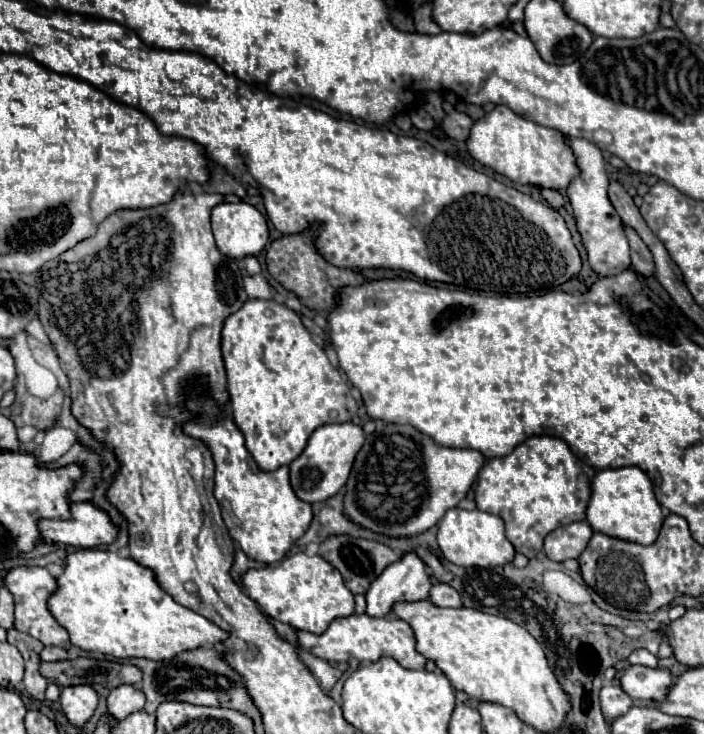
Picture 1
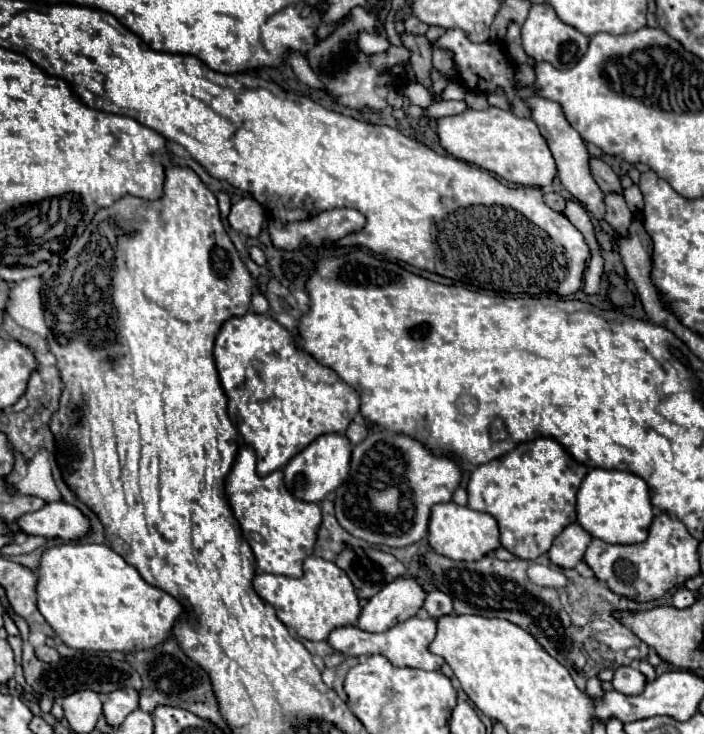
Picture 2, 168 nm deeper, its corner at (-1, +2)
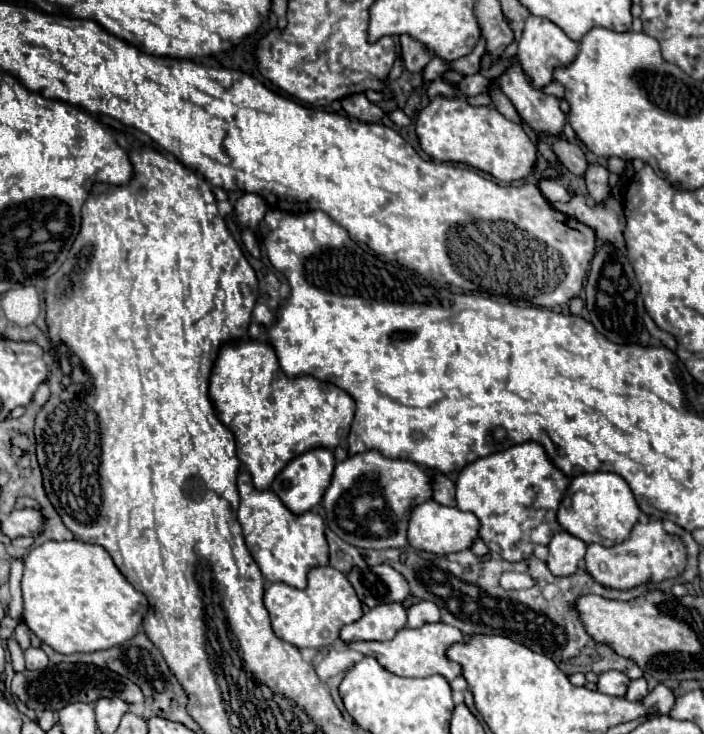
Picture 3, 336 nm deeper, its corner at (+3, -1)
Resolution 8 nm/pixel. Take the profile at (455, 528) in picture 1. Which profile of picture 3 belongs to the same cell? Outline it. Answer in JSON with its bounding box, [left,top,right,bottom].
[408,500,480,554]

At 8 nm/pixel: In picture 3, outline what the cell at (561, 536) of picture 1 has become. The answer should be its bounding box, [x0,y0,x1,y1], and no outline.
[548,532,586,576]

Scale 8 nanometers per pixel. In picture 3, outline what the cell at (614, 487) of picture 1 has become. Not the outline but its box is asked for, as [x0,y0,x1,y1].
[556,472,642,546]

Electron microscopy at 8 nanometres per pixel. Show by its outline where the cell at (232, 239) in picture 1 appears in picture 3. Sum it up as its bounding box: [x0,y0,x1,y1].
[234,194,268,228]

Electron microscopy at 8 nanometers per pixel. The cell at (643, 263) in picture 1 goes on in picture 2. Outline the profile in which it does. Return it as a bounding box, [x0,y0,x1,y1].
[606,195,632,239]

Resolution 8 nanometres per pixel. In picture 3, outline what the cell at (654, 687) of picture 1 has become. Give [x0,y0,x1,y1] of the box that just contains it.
[598,670,628,696]

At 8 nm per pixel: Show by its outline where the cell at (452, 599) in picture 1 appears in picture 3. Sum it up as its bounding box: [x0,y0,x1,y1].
[406,600,440,628]

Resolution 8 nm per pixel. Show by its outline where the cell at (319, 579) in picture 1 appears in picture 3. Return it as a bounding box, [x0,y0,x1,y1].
[264,566,362,648]

